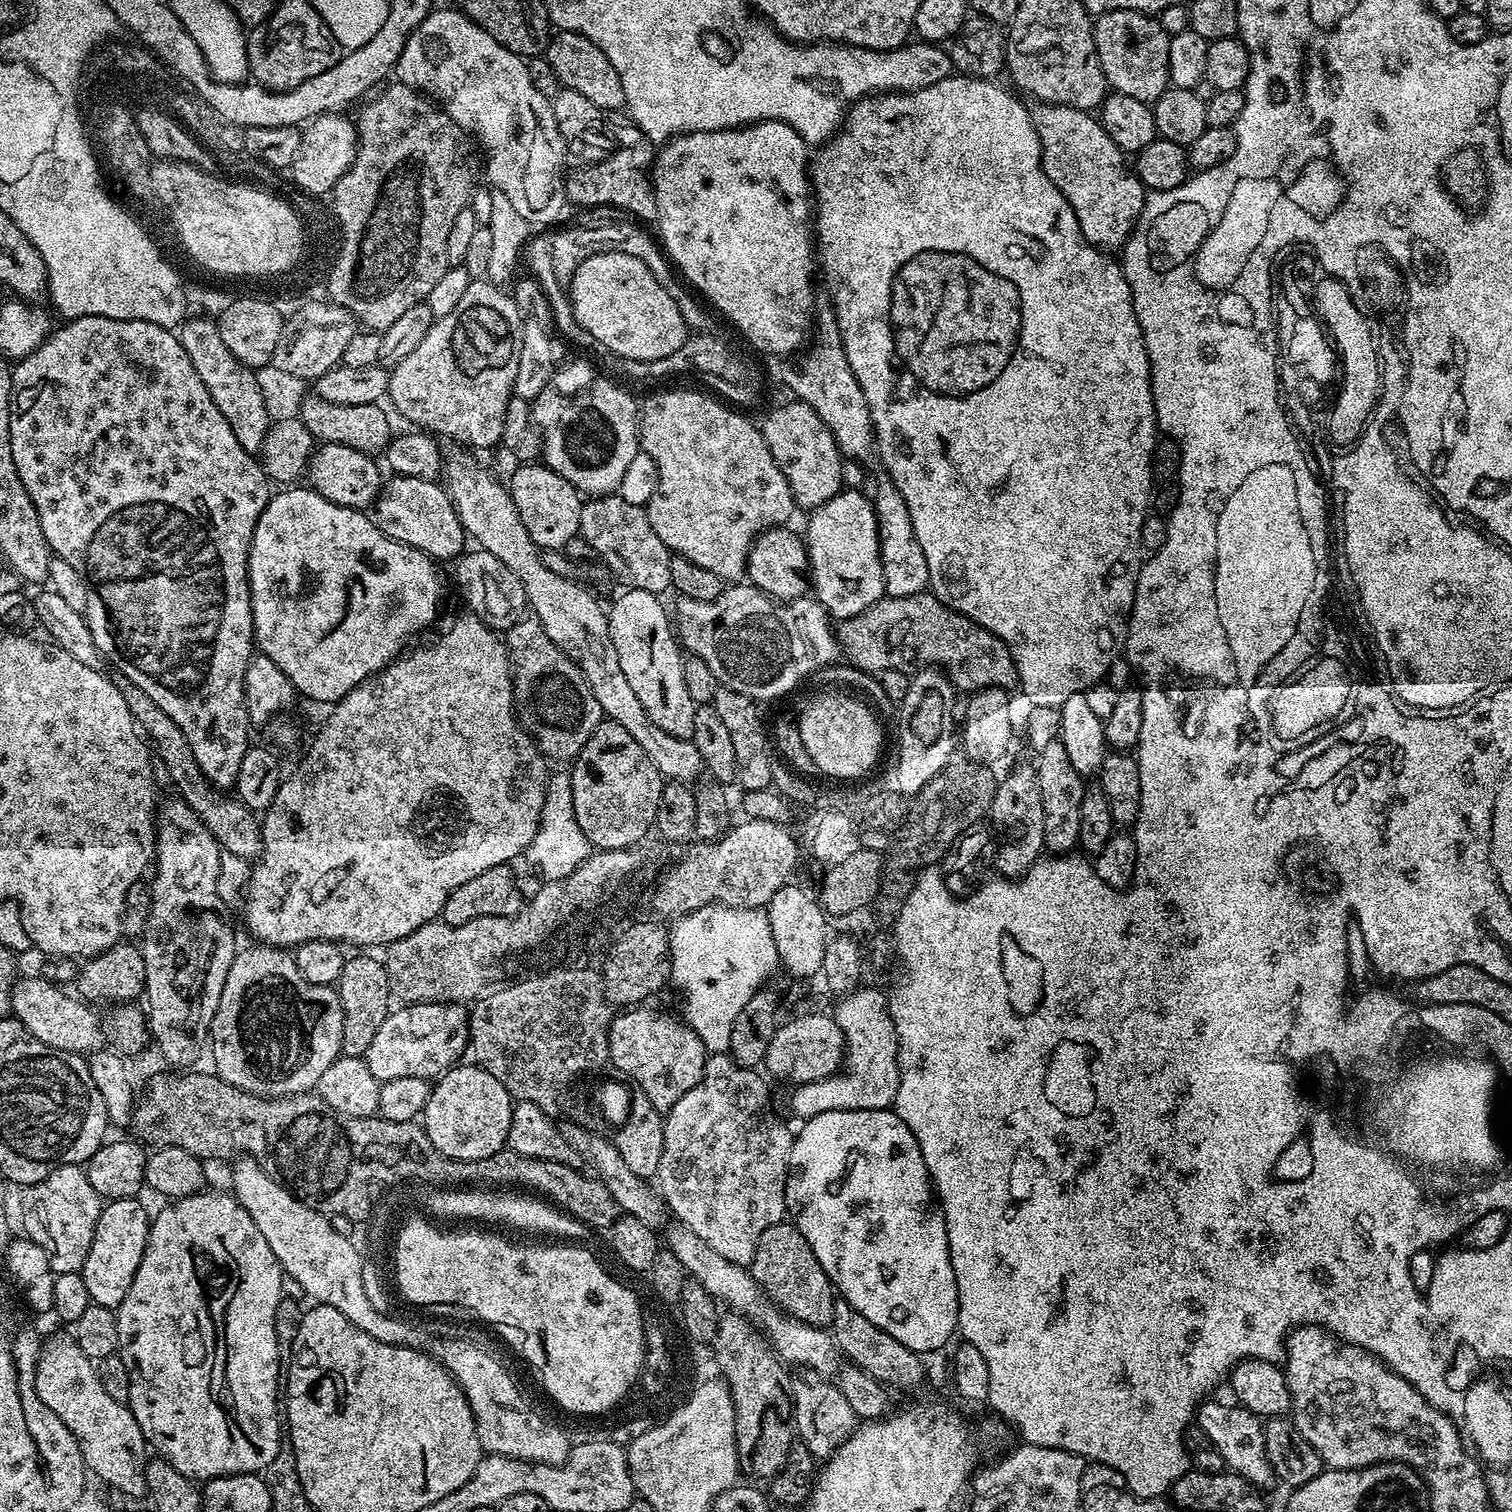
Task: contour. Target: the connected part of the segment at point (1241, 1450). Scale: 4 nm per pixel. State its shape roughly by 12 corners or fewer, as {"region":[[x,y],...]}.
{"region":[[1208,1398],[1194,1423],[1231,1471],[1277,1483],[1261,1417]]}

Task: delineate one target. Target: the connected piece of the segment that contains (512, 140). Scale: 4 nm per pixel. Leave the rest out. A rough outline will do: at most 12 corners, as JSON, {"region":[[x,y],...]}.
{"region":[[437,7],[394,76],[488,151],[532,226],[566,205],[564,135],[528,65]]}

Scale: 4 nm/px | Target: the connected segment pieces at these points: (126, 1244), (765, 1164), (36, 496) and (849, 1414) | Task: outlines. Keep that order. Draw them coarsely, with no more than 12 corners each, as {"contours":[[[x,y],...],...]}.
{"contours":[[[136,1198],[109,1200],[82,1269],[88,1299],[119,1308],[146,1250]],[[727,1054],[664,1116],[659,1195],[751,1265],[794,1139]],[[80,316],[10,450],[101,657],[231,789],[270,481],[175,331]],[[792,1372],[796,1435],[817,1461],[858,1427],[839,1383]]]}

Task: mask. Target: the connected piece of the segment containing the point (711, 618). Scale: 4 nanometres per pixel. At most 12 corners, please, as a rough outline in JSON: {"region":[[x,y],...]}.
{"region":[[680,598],[683,647],[754,702],[837,659],[815,598]]}

